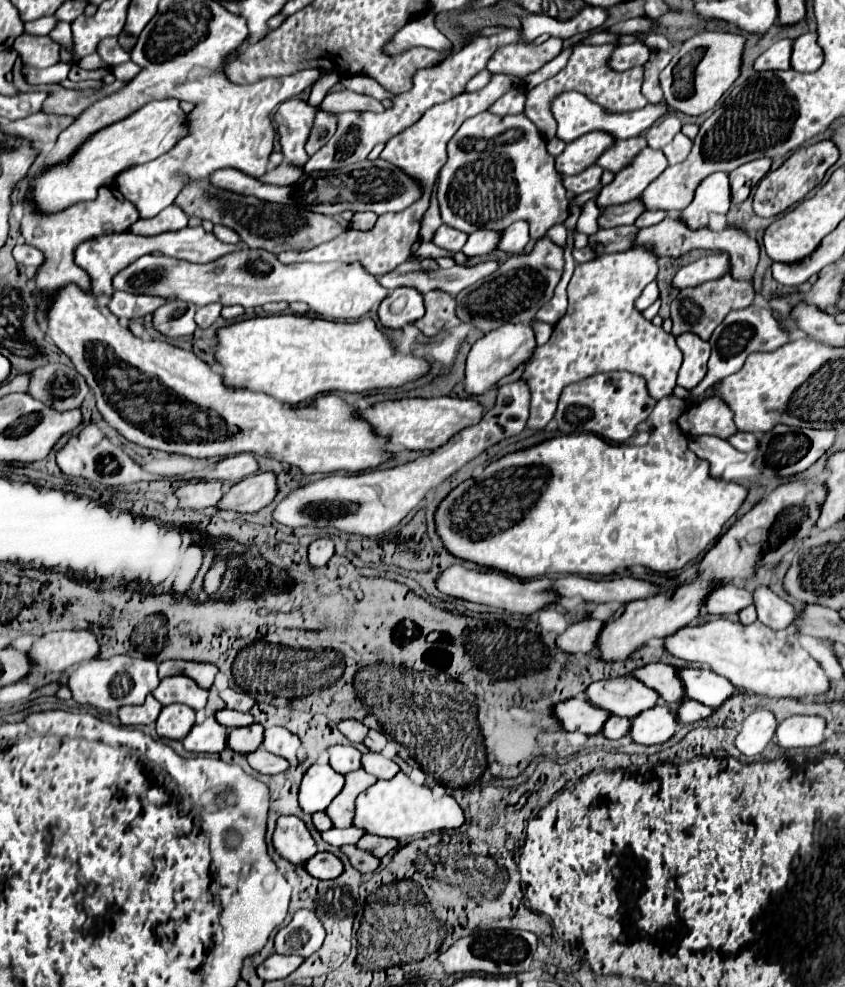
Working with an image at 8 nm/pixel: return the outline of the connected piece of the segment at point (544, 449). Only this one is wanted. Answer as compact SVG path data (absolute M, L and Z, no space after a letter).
M675 395L663 397L661 401L655 403L653 411L648 420L654 425L655 431L651 433L651 439L643 447L633 447L633 445L615 445L605 441L603 437L597 437L593 433L581 433L581 435L561 435L547 439L539 445L507 453L501 459L495 459L487 465L485 477L483 479L467 479L461 485L457 485L437 507L435 511L435 531L439 539L443 541L443 547L457 559L471 561L483 567L499 569L509 575L521 577L521 579L531 579L531 577L541 577L541 575L557 575L557 573L579 573L579 575L609 575L615 573L619 567L631 567L631 565L643 565L653 571L665 573L665 571L675 571L681 569L685 563L695 559L705 547L721 533L725 521L729 521L739 505L743 503L747 489L729 483L725 479L713 479L709 475L709 463L705 459L699 459L693 451L687 449L687 437L679 431L677 427L677 417L687 409L687 403Z

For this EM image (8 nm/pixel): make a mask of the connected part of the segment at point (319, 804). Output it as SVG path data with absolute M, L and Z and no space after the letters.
M313 763L299 787L299 807L305 813L325 811L325 807L333 801L333 797L343 789L345 777L337 773L329 763Z

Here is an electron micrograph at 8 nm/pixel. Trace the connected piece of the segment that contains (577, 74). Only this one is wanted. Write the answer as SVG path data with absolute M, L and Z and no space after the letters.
M605 43L605 45L579 45L573 49L573 55L567 63L565 69L561 69L555 77L539 83L537 87L527 91L527 115L529 119L537 125L541 135L545 139L555 137L555 117L551 113L551 103L553 97L559 97L565 91L579 91L597 105L601 105L609 113L627 113L627 111L637 111L647 105L647 99L641 93L641 81L643 81L643 67L633 67L627 71L615 71L609 67L609 57L613 53L615 45Z

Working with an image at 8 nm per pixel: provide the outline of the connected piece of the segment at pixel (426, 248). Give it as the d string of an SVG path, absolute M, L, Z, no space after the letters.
M423 242L415 253L410 257L410 260L418 259L422 260L424 258L438 258L438 257L452 257L453 253L447 250L444 250L434 243L425 243Z

